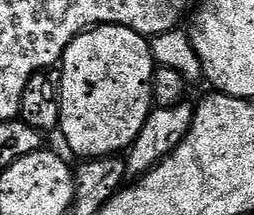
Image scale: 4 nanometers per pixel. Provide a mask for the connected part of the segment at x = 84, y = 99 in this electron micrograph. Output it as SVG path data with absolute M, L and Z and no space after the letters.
M96 26L77 35L63 53L61 63L61 120L59 130L67 146L83 160L109 158L131 149L153 109L151 79L157 69L150 41L124 26Z

